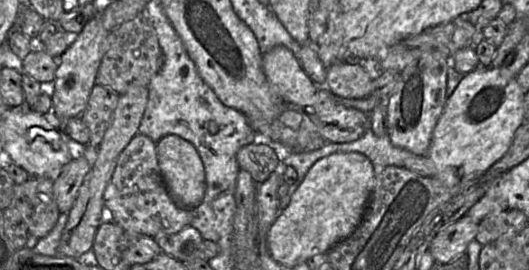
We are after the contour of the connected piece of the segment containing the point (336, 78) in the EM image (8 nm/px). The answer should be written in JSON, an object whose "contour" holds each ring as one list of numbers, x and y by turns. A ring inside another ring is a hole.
{"contour":[[360,61,336,62,326,72,326,87,336,97,362,99,373,90,370,72]]}

